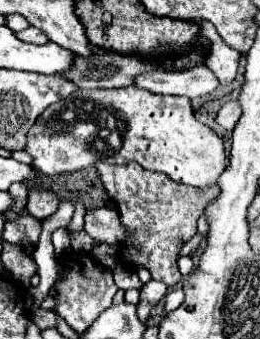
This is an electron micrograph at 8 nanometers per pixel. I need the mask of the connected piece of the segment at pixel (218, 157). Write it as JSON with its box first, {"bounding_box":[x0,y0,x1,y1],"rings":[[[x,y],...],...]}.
{"bounding_box":[24,87,226,187],"rings":[[[122,87],[122,89],[78,89],[70,97],[50,105],[28,131],[28,141],[24,151],[32,157],[32,165],[40,169],[44,175],[60,175],[74,173],[86,167],[96,165],[96,161],[126,165],[128,161],[140,163],[144,169],[166,173],[170,179],[192,185],[192,187],[208,187],[216,185],[220,173],[226,169],[226,155],[222,139],[196,121],[194,109],[188,97],[172,97],[172,95],[154,95],[150,91],[138,87]]]}

